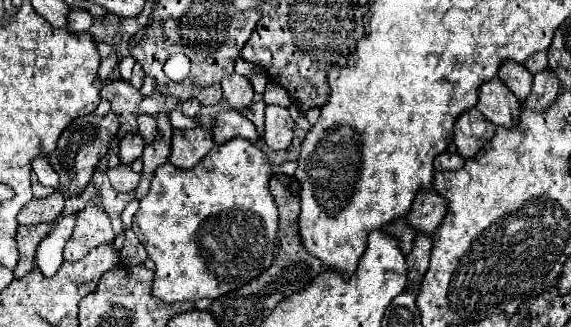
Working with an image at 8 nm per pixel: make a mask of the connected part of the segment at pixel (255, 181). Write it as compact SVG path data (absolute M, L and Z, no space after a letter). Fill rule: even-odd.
M233 137L231 141L227 141L225 145L215 147L207 157L201 159L201 163L193 169L179 169L173 163L163 163L159 165L159 169L155 169L153 179L151 179L151 187L149 193L139 201L139 211L133 217L133 231L139 237L141 245L145 247L149 259L153 259L155 263L155 279L153 279L153 295L165 303L175 303L175 301L197 301L203 297L209 299L217 299L237 287L241 287L243 283L251 281L253 277L257 277L259 273L263 273L275 255L275 237L277 237L277 207L273 203L273 195L269 195L269 177L271 175L284 174L293 176L297 169L297 162L291 161L283 163L283 165L269 165L267 157L263 155L261 149L257 149L253 143L249 143L243 137Z

